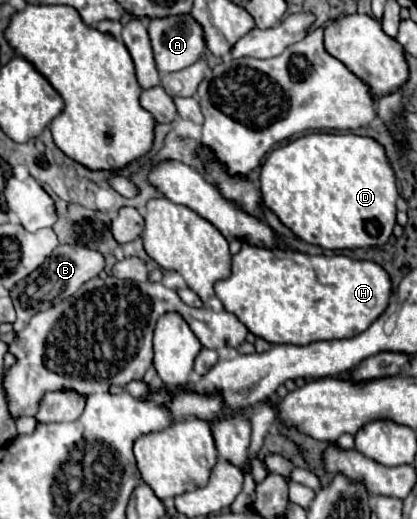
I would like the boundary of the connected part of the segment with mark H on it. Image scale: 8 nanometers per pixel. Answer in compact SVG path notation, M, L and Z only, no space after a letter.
M242 244L240 252L232 256L232 276L214 284L214 292L228 312L232 312L254 336L270 344L306 346L320 340L352 338L364 332L388 306L390 276L384 268L368 260L352 260L342 254L310 256L298 250L258 248Z

